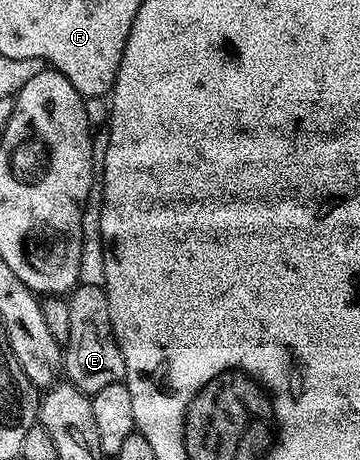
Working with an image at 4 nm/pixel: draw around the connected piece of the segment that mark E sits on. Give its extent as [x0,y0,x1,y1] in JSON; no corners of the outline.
[62,282,124,396]

